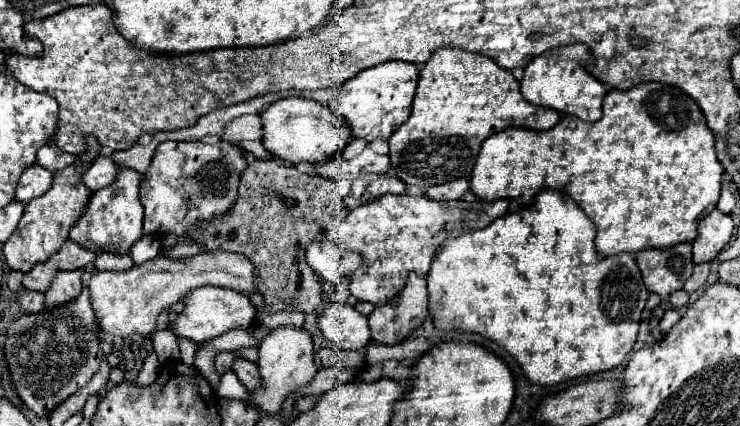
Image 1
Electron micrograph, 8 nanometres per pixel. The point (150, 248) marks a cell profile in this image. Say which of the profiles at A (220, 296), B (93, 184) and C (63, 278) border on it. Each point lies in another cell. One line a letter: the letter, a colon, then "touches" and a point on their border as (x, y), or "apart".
A: apart
B: apart
C: apart

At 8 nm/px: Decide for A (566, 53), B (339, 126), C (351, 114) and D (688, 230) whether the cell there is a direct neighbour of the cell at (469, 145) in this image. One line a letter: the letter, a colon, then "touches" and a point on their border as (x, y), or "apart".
A: touches (534, 104)
B: apart
C: touches (410, 106)
D: touches (508, 128)

